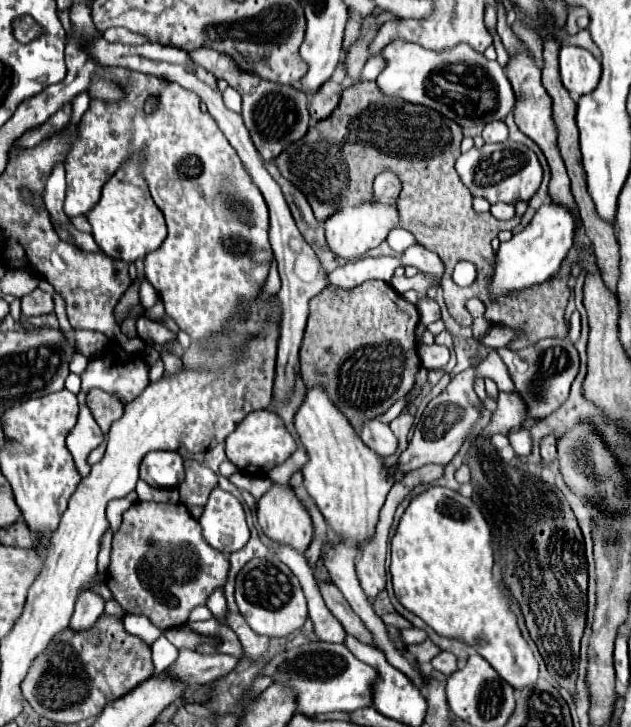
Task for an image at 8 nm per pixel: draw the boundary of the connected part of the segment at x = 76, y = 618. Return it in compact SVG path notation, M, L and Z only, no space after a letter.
M92 590L82 592L82 596L78 596L78 604L70 622L70 630L72 632L86 632L94 626L94 622L102 616L102 608L104 608L104 600L94 594Z

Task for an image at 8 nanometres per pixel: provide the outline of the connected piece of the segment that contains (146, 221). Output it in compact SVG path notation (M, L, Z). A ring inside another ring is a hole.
M138 150L106 182L100 204L96 204L88 214L88 222L92 224L92 236L96 244L106 252L106 256L128 264L136 258L144 258L146 254L154 252L166 240L164 214L150 196L148 182L142 176L142 164L144 154Z

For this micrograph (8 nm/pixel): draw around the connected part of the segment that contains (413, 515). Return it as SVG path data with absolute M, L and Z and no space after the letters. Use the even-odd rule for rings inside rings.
M434 486L410 502L392 538L390 574L396 598L440 636L474 646L508 684L522 690L538 680L538 662L518 628L504 584L492 576L492 566L490 526L470 498Z

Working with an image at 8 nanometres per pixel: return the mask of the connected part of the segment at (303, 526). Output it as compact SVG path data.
M272 484L272 488L258 500L258 524L262 526L266 536L280 544L290 544L300 552L310 546L314 536L312 518L290 484Z

